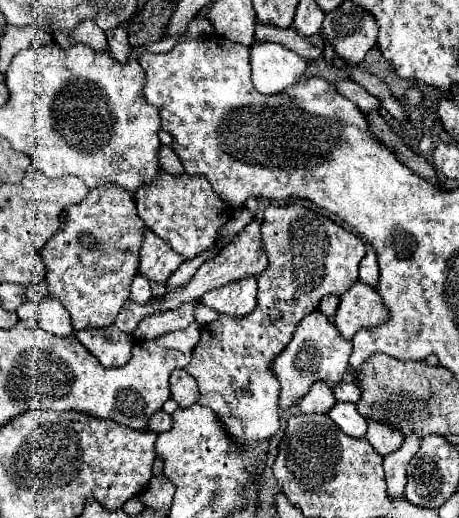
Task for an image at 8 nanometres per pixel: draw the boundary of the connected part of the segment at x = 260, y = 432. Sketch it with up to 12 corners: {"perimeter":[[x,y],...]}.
{"perimeter":[[302,205],[264,211],[250,315],[202,327],[186,371],[240,443],[280,429],[268,363],[364,243]]}

